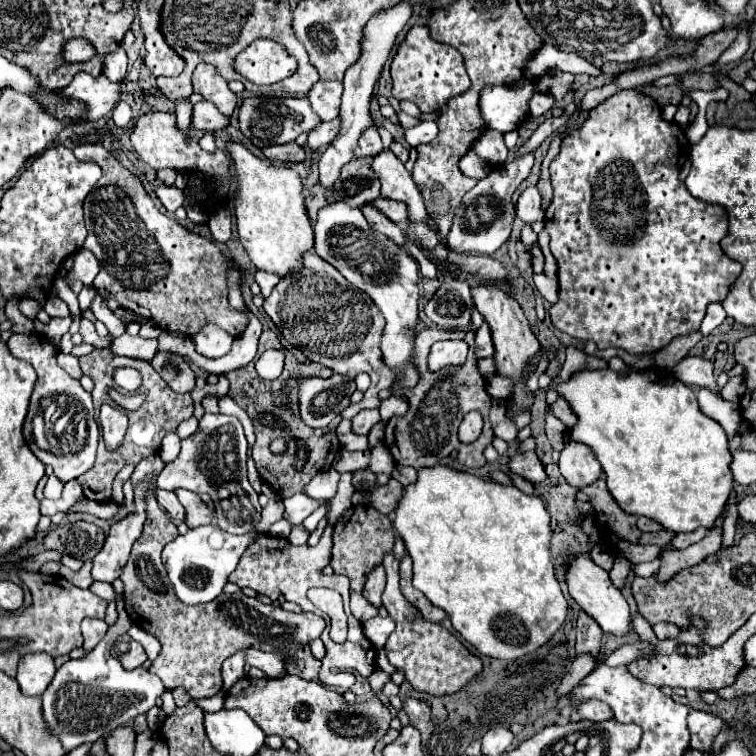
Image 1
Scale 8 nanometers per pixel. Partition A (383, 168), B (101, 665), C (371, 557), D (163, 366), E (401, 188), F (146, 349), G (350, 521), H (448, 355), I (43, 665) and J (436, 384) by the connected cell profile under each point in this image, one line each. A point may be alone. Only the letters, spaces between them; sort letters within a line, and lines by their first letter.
A E
B
C G
D
F
H
I
J

